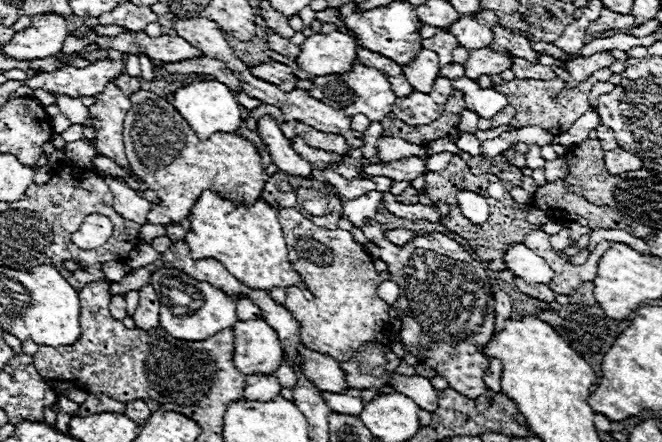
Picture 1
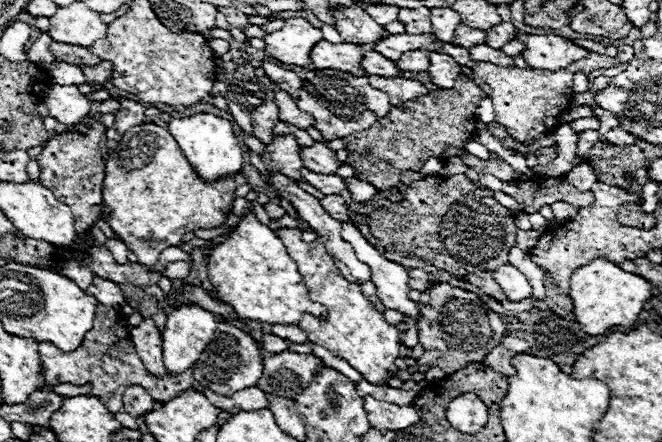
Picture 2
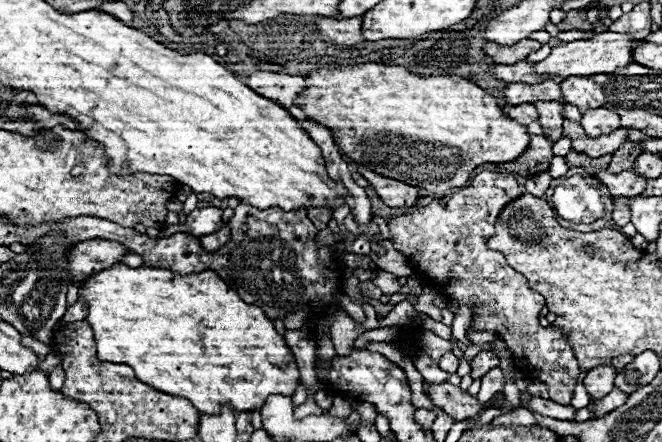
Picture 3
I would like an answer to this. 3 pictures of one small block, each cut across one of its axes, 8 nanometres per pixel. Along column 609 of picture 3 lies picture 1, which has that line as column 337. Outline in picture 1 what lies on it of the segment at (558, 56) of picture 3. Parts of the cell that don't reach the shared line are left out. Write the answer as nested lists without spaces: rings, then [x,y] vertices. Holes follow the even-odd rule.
[[[344,32],[312,34],[300,46],[302,52],[296,64],[312,76],[350,72],[356,64],[356,40]]]

